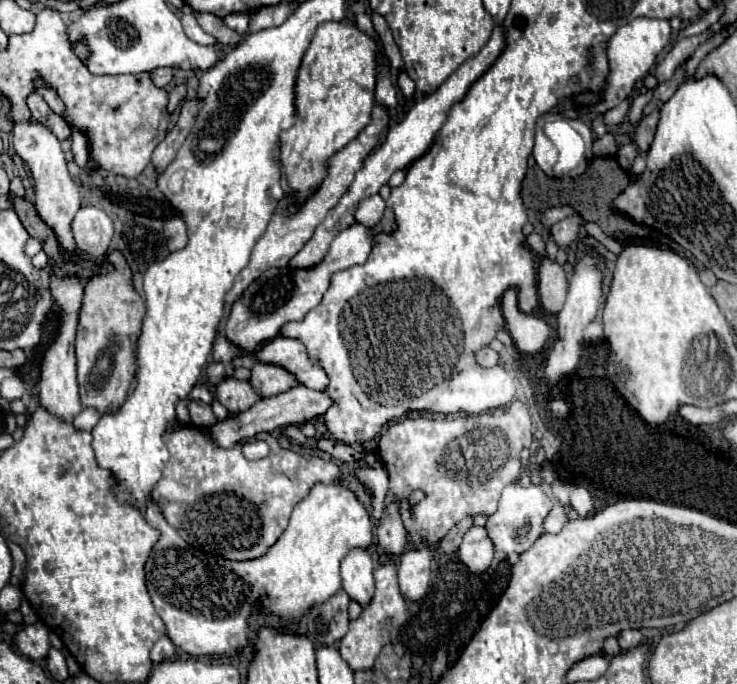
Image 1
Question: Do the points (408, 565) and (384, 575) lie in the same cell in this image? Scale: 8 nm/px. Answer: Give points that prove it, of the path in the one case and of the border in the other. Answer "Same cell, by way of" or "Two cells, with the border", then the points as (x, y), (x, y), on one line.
Two cells, with the border (396, 562), (397, 582), (399, 583), (400, 593), (403, 594), (405, 600), (408, 600), (409, 604)

